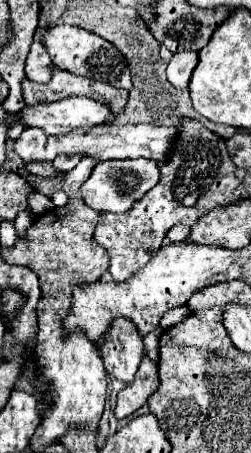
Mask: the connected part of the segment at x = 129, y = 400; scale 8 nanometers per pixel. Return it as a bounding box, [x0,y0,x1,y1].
[115,356,159,418]

